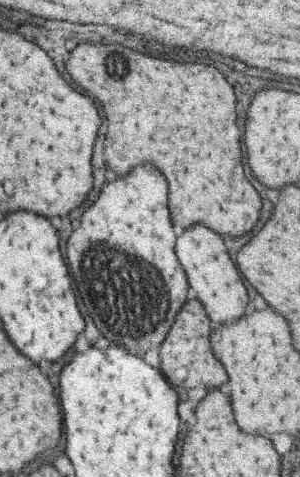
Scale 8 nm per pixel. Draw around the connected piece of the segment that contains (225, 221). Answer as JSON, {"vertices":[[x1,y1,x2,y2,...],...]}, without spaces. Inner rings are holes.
{"vertices":[[83,43,79,47,73,49,71,53,71,59,67,61,67,71,69,75,73,77,73,81,77,81,77,75,79,77,85,77,85,69,93,71,93,81,89,83,91,85,91,93,95,93,93,97,99,99,99,103,103,105,107,117,111,119,109,123,109,133,107,133,107,145,105,145,105,161,109,165,111,171,115,171,117,175,125,175,129,173,135,165,141,165,141,163,153,163,165,177,167,177,167,183,169,183,169,207,171,207,171,219,175,225,179,225,181,229,187,229,191,227,193,223,205,223,205,227,217,231,219,235,229,235,229,237,237,237,237,235,243,235,247,231,251,231,261,215,261,197,259,193,253,189,253,185,245,179,245,171,243,171,243,159,241,159,241,131,237,127,237,99,235,99,235,93,233,93,233,87,225,81,223,73,217,71,215,67,207,67,207,65,189,65,189,63,173,63,173,61,161,61,161,59,153,59,153,57,147,57,147,55,141,55,133,49,125,49,121,45,89,45,89,43]]}

